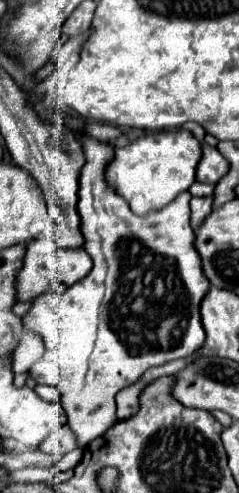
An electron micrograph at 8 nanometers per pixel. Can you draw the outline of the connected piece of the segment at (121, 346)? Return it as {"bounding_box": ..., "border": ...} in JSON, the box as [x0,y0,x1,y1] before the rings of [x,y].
{"bounding_box":[22,111,210,449],"border":[[[56,111],[56,121],[62,123],[64,127],[68,127],[76,139],[80,141],[80,145],[84,147],[84,157],[86,157],[86,163],[84,163],[84,169],[80,171],[80,187],[78,187],[78,215],[82,219],[82,235],[84,235],[84,251],[92,257],[92,271],[88,277],[84,277],[80,283],[74,283],[72,287],[68,287],[64,293],[44,293],[40,297],[34,299],[34,305],[32,309],[22,317],[24,321],[24,329],[28,331],[34,331],[38,335],[42,335],[44,339],[44,345],[46,345],[46,353],[40,361],[36,361],[32,365],[32,369],[28,371],[32,375],[32,379],[36,383],[48,383],[52,387],[58,389],[60,393],[60,405],[64,407],[66,415],[68,415],[68,427],[72,429],[72,433],[76,435],[76,443],[80,449],[84,449],[88,443],[92,443],[94,439],[98,439],[100,435],[104,435],[116,421],[116,393],[122,391],[124,387],[130,387],[134,385],[148,369],[152,367],[160,367],[172,359],[180,359],[184,355],[190,355],[192,351],[196,351],[196,347],[200,347],[200,343],[204,343],[204,329],[202,329],[202,323],[200,323],[200,299],[206,295],[210,283],[208,279],[204,277],[204,271],[202,271],[202,263],[200,263],[200,255],[196,255],[196,235],[190,227],[190,199],[192,195],[186,191],[184,195],[180,195],[180,199],[176,199],[176,203],[168,203],[168,207],[164,207],[164,211],[156,211],[156,215],[146,215],[146,217],[138,217],[138,215],[132,215],[132,211],[128,211],[128,203],[124,203],[124,197],[120,197],[116,191],[112,191],[110,183],[106,181],[106,169],[108,169],[108,163],[112,163],[112,155],[116,151],[116,147],[112,147],[110,143],[106,141],[98,141],[94,137],[90,137],[84,127],[84,119],[80,117],[72,117],[64,111]]]}

